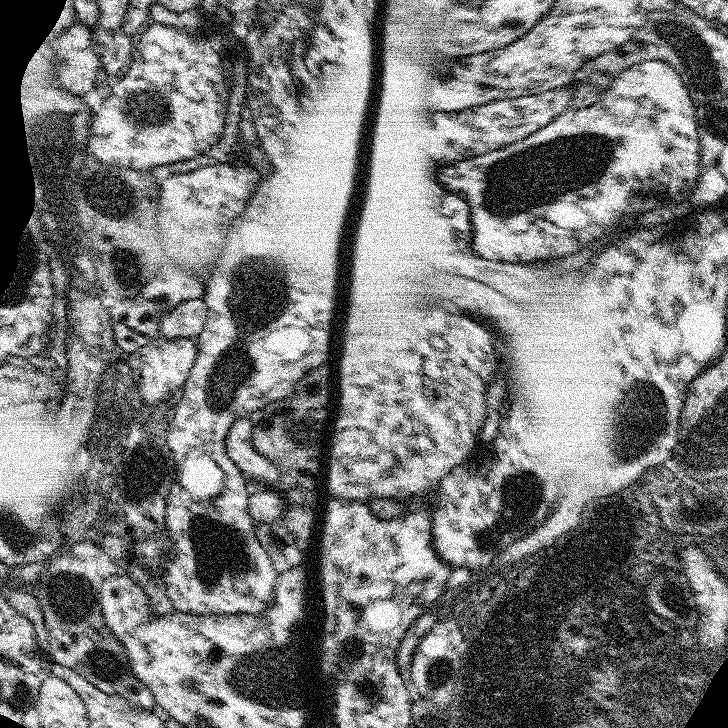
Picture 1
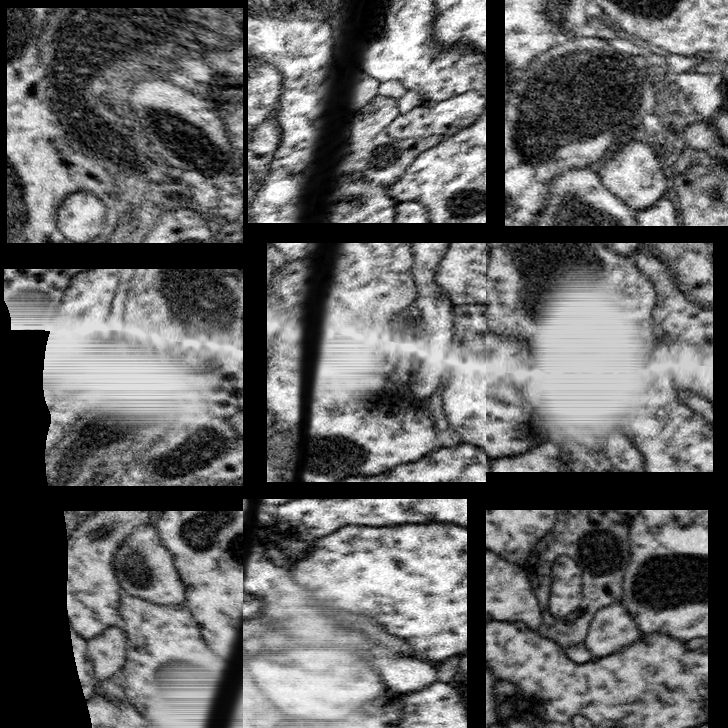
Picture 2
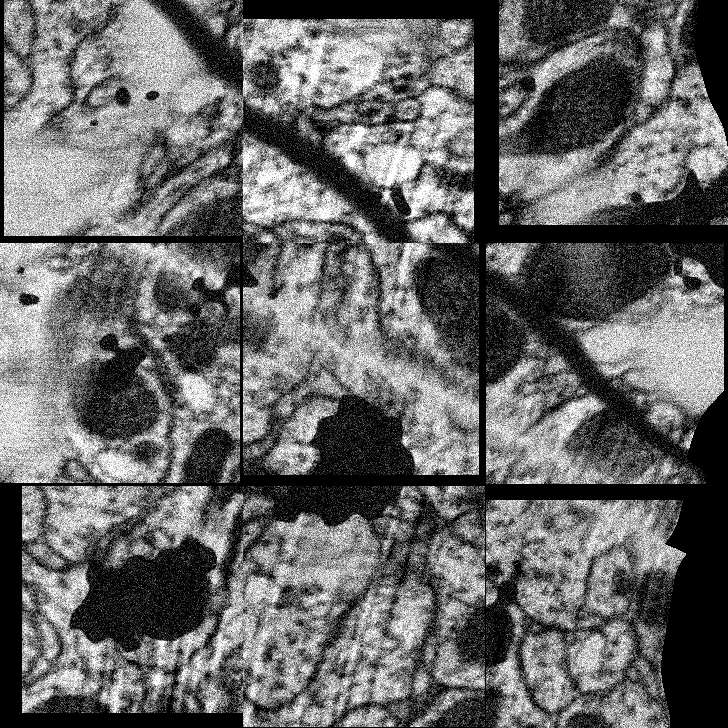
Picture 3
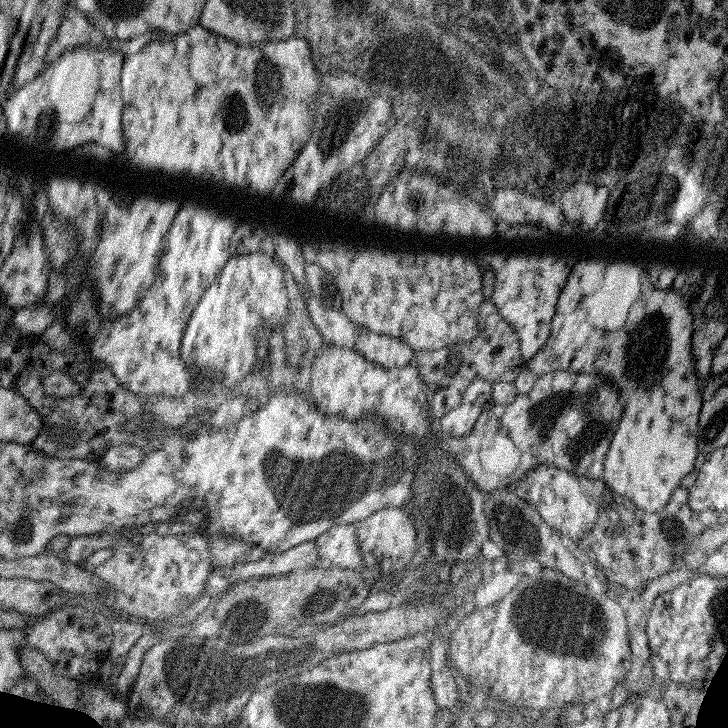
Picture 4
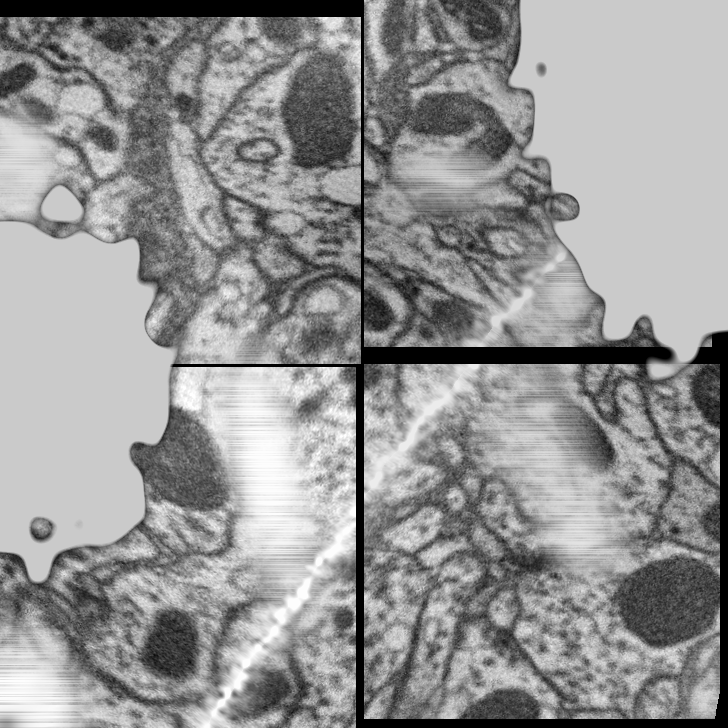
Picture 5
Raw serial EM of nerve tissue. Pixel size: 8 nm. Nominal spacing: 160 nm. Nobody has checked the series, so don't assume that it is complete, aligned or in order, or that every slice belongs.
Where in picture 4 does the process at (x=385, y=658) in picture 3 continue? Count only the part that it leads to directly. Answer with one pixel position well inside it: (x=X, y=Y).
(x=0, y=248)

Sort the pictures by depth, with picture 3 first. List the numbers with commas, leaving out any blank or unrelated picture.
3, 5, 1, 4, 2

